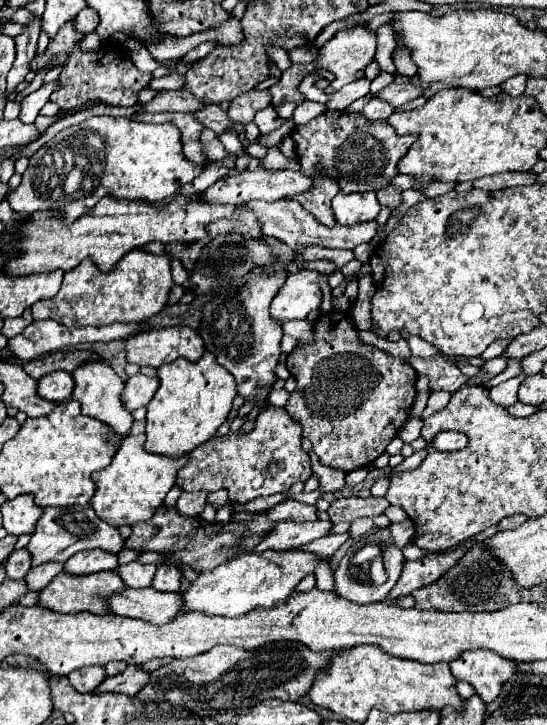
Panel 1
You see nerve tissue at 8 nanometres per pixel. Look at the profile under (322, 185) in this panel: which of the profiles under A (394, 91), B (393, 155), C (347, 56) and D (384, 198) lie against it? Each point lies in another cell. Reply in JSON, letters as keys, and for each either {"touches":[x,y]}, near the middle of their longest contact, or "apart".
{"A":"apart","B":{"touches":[329,178]},"C":"apart","D":"apart"}

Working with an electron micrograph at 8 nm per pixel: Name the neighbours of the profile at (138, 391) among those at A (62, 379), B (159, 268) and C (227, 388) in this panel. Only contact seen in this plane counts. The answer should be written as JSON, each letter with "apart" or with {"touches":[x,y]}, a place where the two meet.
{"A":"apart","B":"apart","C":{"touches":[155,391]}}

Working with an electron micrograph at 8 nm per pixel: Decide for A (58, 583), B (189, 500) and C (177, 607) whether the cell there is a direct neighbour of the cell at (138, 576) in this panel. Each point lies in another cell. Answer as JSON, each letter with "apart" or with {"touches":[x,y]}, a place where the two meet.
{"A":{"touches":[121,578]},"B":"apart","C":{"touches":[139,588]}}

